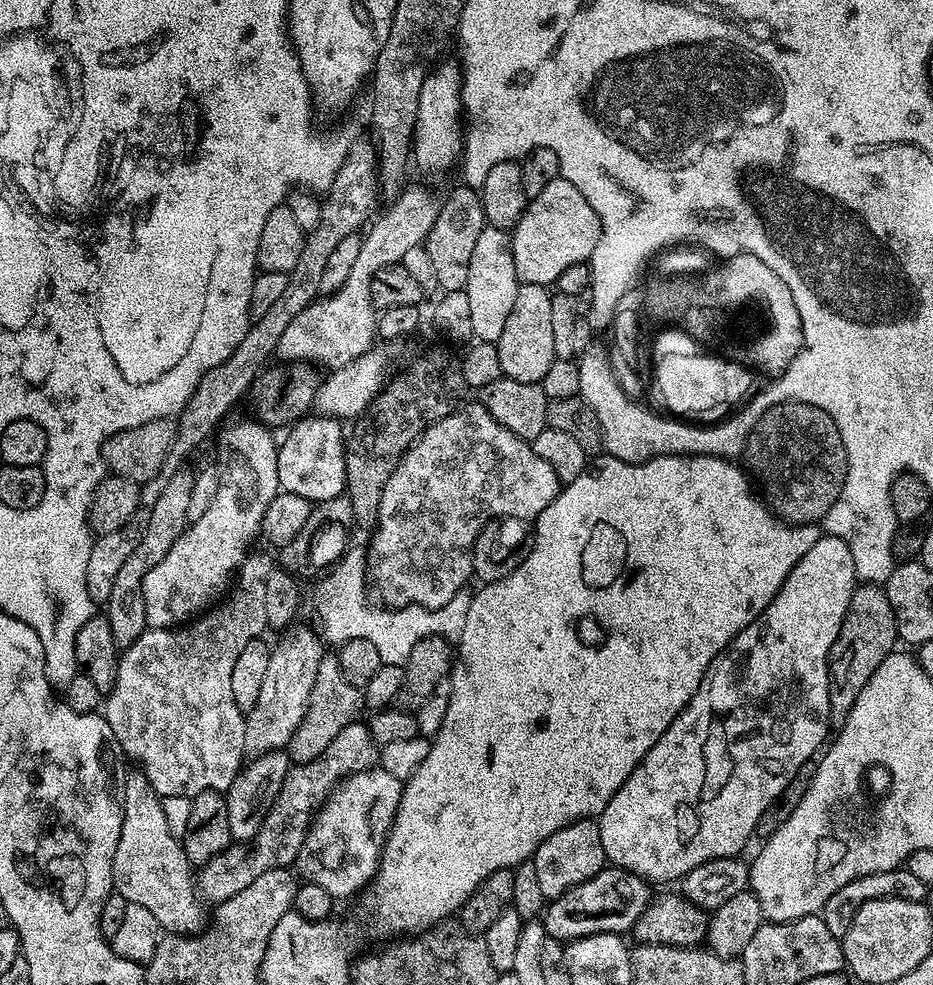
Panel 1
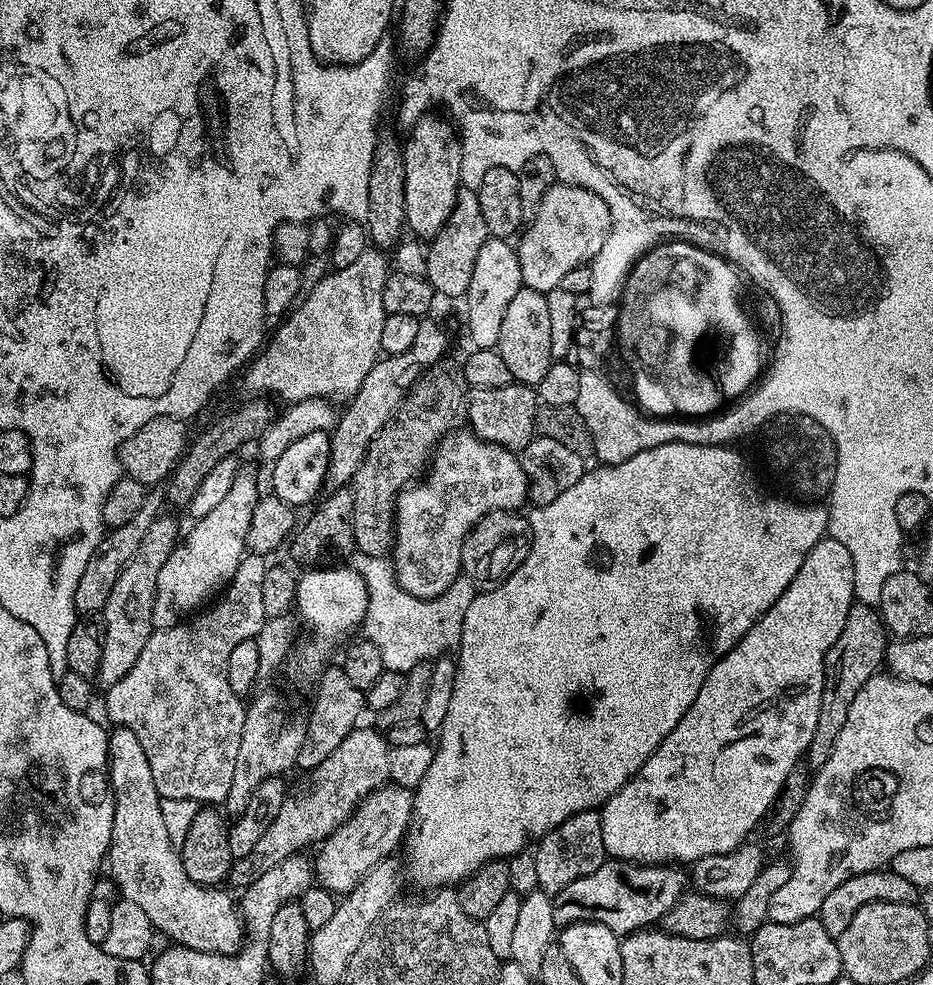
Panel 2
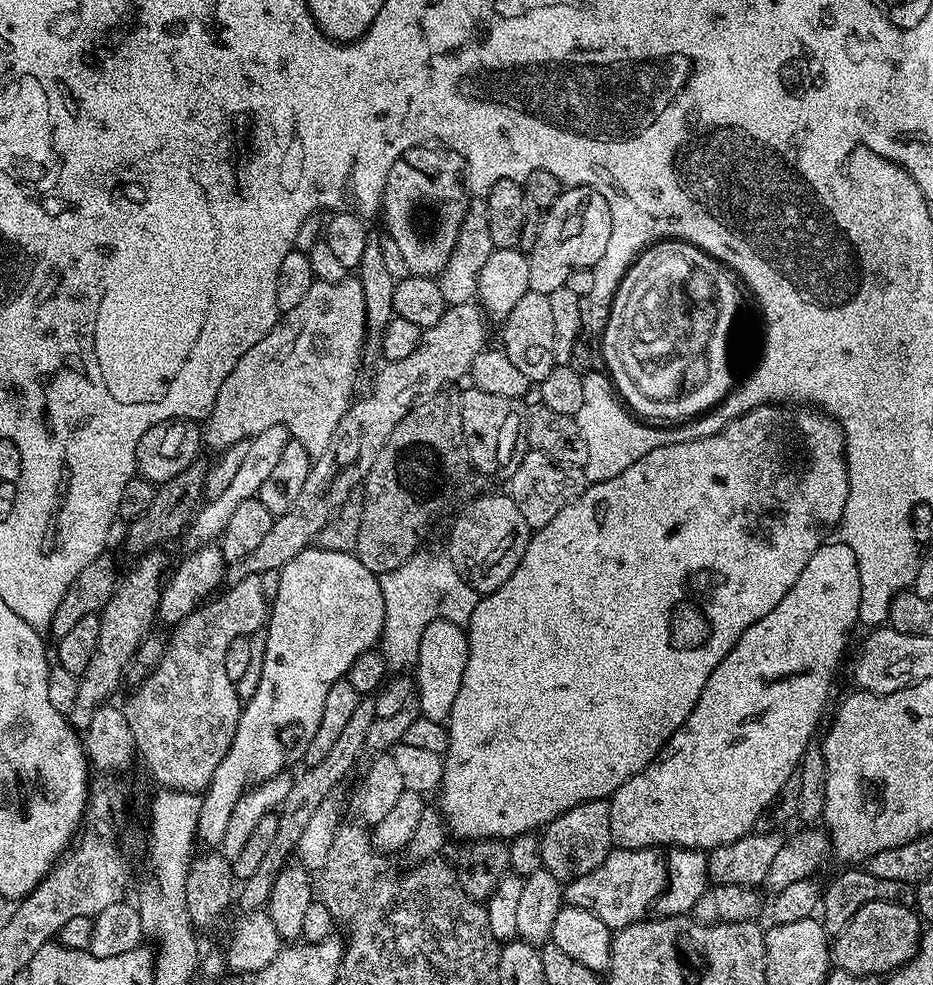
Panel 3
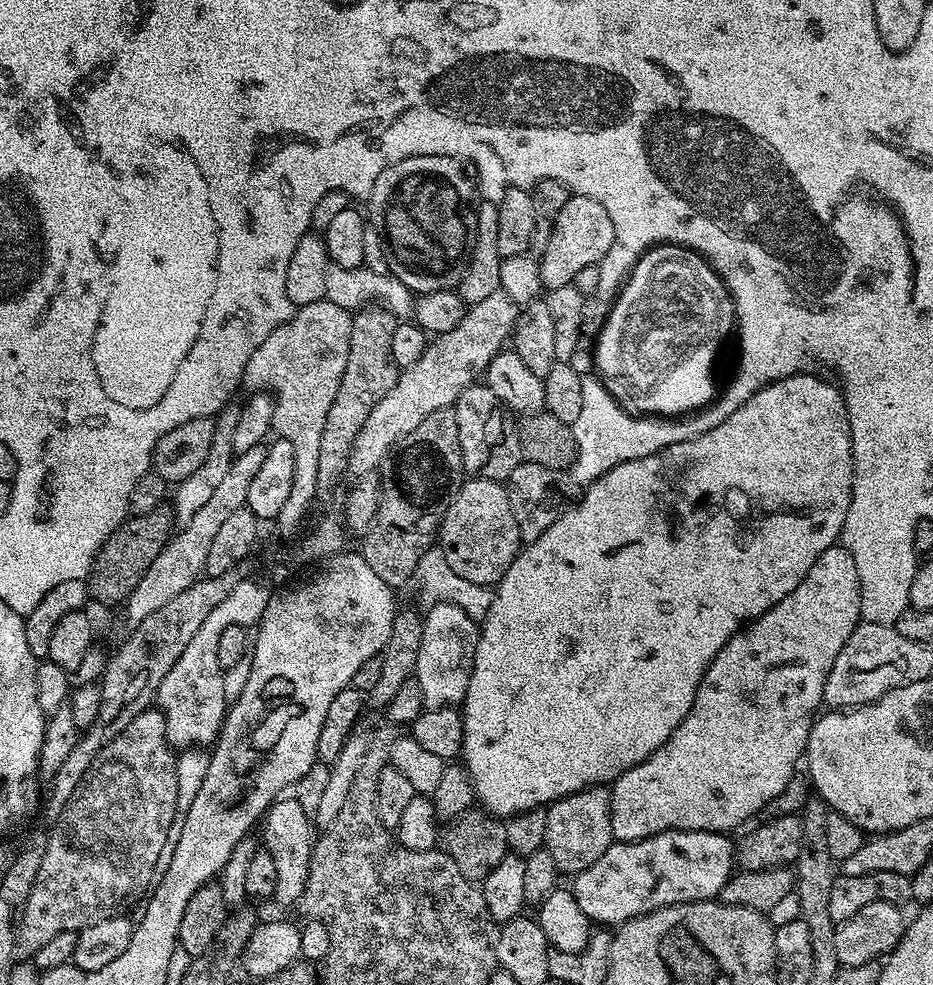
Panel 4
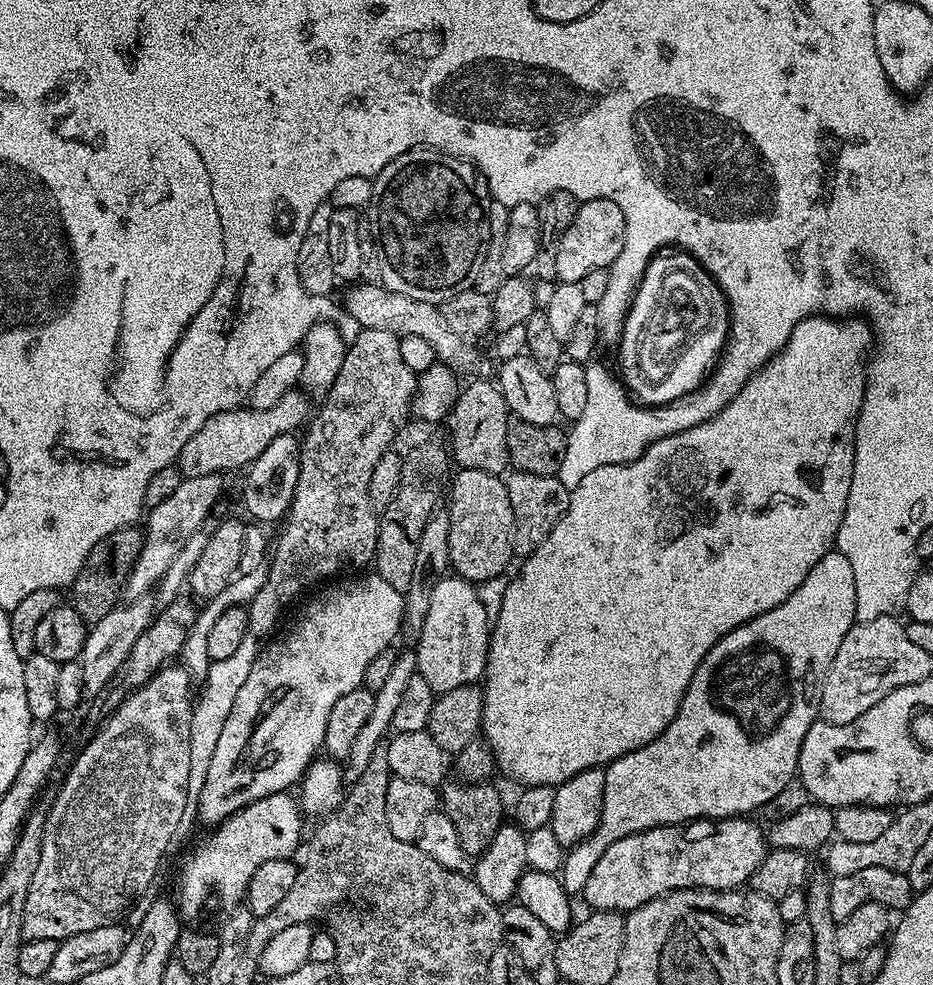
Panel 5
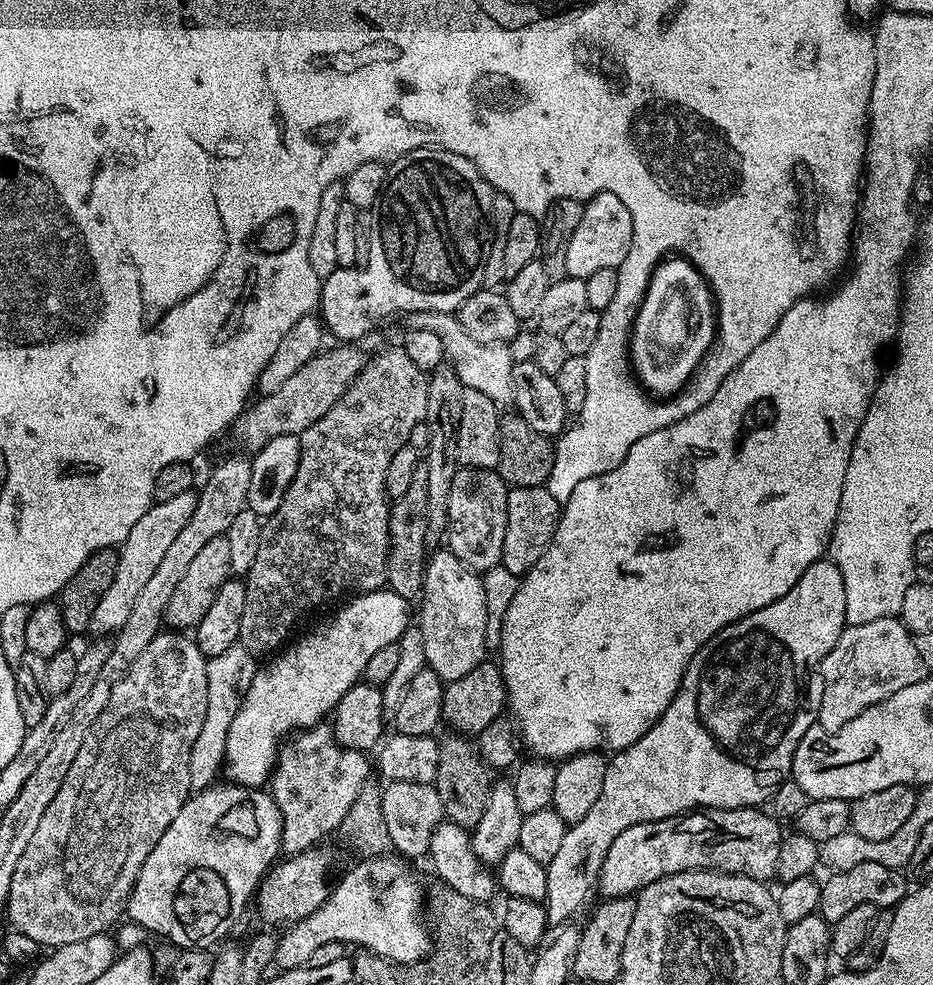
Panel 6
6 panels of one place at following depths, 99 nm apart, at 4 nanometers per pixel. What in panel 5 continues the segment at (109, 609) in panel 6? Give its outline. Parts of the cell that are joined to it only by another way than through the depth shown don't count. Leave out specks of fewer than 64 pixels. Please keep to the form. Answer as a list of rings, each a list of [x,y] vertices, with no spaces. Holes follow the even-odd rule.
[[[202,474],[202,478],[185,477],[181,479],[178,489],[174,490],[170,497],[160,502],[158,506],[149,509],[139,556],[124,583],[122,594],[127,601],[131,602],[147,595],[164,576],[170,562],[177,556],[178,550],[194,533],[205,527],[204,515],[208,512],[208,504],[214,503],[216,495],[220,492],[220,480],[221,477],[217,474]]]

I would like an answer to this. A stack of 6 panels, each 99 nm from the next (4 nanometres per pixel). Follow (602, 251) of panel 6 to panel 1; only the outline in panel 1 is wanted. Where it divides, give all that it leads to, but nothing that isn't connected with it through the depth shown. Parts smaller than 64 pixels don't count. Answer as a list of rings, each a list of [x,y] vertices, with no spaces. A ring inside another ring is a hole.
[[[557,178],[537,197],[527,201],[527,208],[510,232],[511,247],[514,258],[514,270],[520,284],[555,285],[558,274],[575,264],[591,261],[594,250],[600,241],[600,219],[594,214],[594,206],[586,202],[582,190],[574,186],[574,182],[566,182],[563,178]]]

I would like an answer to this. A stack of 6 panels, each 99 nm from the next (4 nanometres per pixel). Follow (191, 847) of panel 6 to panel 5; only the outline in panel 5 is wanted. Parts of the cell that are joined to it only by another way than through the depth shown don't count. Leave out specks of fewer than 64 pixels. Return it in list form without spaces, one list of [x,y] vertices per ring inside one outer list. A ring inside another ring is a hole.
[[[288,792],[270,794],[242,810],[238,810],[215,829],[216,836],[196,848],[196,853],[184,864],[180,872],[180,896],[178,912],[181,917],[196,920],[199,916],[225,913],[241,903],[247,893],[250,878],[258,866],[267,860],[286,860],[295,857],[302,844],[299,803],[291,800]],[[236,840],[244,840],[244,852],[224,852],[220,848],[232,848]]]

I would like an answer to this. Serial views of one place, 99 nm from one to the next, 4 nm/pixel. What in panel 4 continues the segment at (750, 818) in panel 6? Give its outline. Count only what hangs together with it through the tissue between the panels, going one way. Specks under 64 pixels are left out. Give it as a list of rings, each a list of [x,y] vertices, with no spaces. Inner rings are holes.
[[[659,832],[650,838],[642,838],[641,840],[613,842],[606,852],[602,854],[602,856],[598,858],[592,866],[587,866],[586,870],[582,870],[580,873],[571,877],[571,894],[578,902],[578,906],[582,906],[582,914],[586,914],[589,920],[600,926],[619,926],[621,924],[625,924],[627,920],[633,920],[639,916],[645,916],[654,910],[665,908],[666,906],[717,899],[720,895],[720,891],[722,891],[726,886],[726,882],[731,880],[734,875],[734,844],[733,841],[730,842],[728,839],[729,837],[723,832]]]

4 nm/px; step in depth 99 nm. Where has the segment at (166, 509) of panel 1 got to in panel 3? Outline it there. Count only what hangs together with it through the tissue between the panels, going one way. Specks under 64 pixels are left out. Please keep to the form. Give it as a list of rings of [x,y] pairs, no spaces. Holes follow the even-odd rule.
[[[153,550],[144,553],[135,561],[136,564],[116,585],[116,593],[106,602],[103,612],[99,613],[100,633],[98,647],[90,658],[90,666],[82,670],[78,677],[78,698],[74,698],[74,706],[70,713],[70,722],[78,730],[85,730],[91,716],[99,707],[109,703],[124,676],[124,671],[135,661],[136,651],[141,642],[153,631],[160,610],[160,593],[166,578],[168,556],[164,550]]]

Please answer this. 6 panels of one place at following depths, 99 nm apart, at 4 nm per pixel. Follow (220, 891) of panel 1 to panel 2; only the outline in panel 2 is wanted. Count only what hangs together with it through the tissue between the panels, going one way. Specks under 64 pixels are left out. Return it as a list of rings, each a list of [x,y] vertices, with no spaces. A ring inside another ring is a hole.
[[[358,726],[342,738],[342,746],[338,746],[338,750],[334,750],[334,754],[330,754],[330,758],[326,758],[326,762],[311,773],[312,789],[301,796],[289,795],[282,802],[282,810],[278,810],[278,818],[274,818],[266,834],[258,838],[254,850],[233,863],[230,880],[237,884],[237,889],[247,888],[262,878],[266,870],[274,870],[274,866],[286,862],[286,858],[303,853],[311,840],[319,842],[329,836],[335,828],[348,821],[348,817],[371,792],[389,783],[386,758],[390,745],[375,727],[364,727]]]

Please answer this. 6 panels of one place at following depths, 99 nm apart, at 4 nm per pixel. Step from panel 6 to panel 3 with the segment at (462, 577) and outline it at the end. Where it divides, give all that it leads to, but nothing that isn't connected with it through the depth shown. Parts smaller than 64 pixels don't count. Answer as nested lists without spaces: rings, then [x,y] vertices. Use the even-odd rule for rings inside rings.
[[[435,620],[426,626],[414,665],[414,700],[419,715],[431,720],[447,721],[454,698],[458,698],[458,690],[462,686],[462,674],[466,674],[467,657],[468,633],[461,625],[449,620]]]

